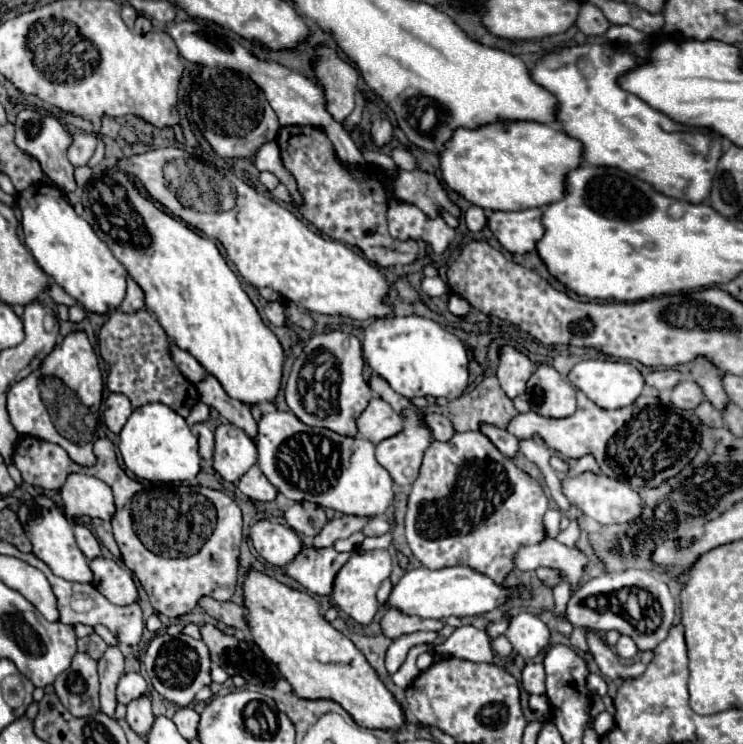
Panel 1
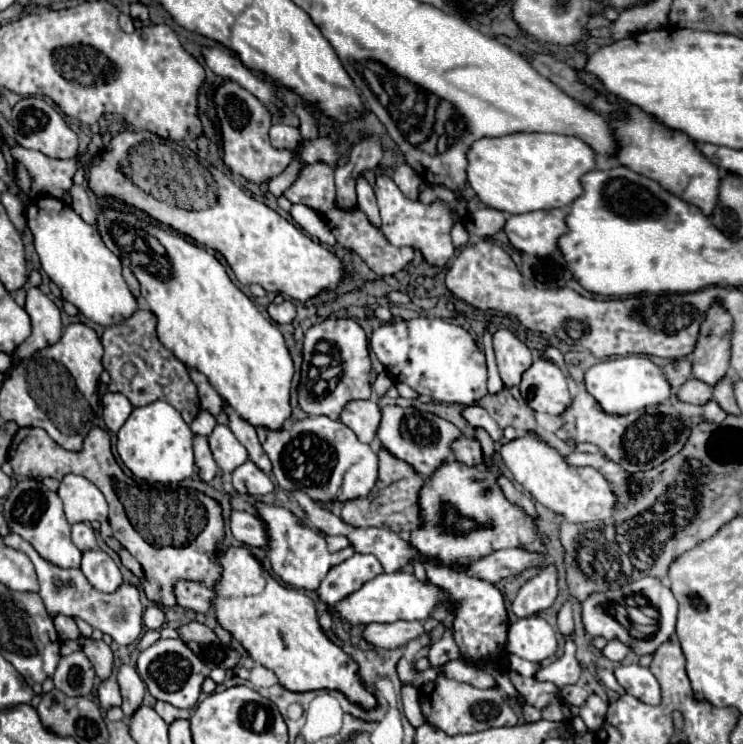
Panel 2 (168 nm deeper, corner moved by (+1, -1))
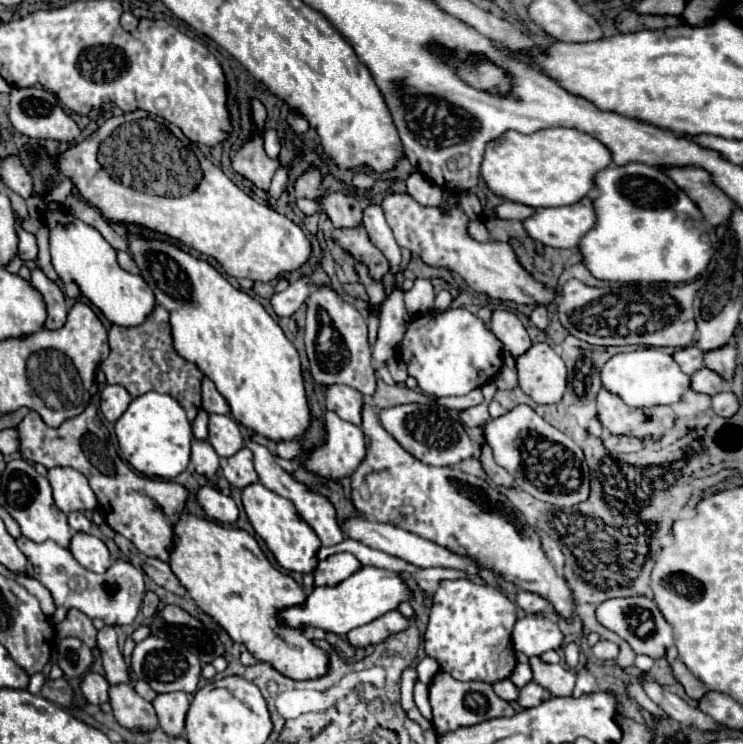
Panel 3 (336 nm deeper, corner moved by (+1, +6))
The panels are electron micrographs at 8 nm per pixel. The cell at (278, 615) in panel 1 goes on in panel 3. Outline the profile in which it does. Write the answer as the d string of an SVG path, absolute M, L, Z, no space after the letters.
M182 512L176 526L174 526L176 540L170 548L170 568L180 580L180 584L188 590L192 600L208 614L212 616L228 634L234 642L240 642L248 648L250 654L254 654L256 660L270 662L278 672L282 672L288 678L294 680L310 680L310 678L320 678L328 670L328 656L324 650L316 648L310 640L304 638L302 630L290 630L282 628L276 620L276 614L282 608L302 604L306 600L304 590L296 584L296 580L280 570L276 570L268 560L262 548L258 546L256 538L250 536L246 530L240 528L226 528L220 526L218 522L198 518L194 514Z

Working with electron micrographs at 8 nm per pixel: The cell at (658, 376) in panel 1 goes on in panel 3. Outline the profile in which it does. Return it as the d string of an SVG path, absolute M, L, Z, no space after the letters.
M688 346L688 348L680 348L674 352L674 360L680 364L682 372L686 374L694 374L696 370L700 370L704 366L702 360L702 350L696 346Z

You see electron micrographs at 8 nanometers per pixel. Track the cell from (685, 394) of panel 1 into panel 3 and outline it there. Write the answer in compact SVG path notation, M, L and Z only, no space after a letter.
M700 368L698 372L692 374L692 390L694 392L704 392L704 394L714 396L714 394L722 392L724 386L726 386L724 378L710 368Z

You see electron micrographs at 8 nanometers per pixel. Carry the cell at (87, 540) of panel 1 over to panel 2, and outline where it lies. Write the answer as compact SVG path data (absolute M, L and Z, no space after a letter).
M76 523L72 525L72 541L80 551L96 549L96 535L90 523Z

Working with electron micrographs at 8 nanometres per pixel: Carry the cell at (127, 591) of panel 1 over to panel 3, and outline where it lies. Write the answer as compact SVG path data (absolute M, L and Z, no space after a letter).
M74 532L68 550L78 564L92 572L106 572L106 568L112 564L106 544L86 532Z

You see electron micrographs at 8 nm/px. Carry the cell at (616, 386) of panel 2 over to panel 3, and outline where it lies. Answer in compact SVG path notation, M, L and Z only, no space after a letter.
M642 348L628 354L616 354L610 358L602 368L602 384L622 396L626 404L636 408L650 408L650 406L668 406L676 404L686 390L690 390L690 376L680 370L670 354L664 354L660 348Z

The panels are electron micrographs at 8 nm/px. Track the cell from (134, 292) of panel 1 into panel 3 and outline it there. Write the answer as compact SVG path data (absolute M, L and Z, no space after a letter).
M118 252L118 264L120 264L126 272L130 272L130 274L140 274L136 262L132 260L132 256L130 256L128 252Z

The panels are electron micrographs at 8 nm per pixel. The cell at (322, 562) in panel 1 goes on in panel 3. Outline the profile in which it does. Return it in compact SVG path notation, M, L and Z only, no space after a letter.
M254 482L242 490L242 506L256 534L266 542L282 568L292 572L312 572L316 568L316 552L320 548L320 540L314 530L298 516L290 500L278 496L276 492L270 492L260 482Z

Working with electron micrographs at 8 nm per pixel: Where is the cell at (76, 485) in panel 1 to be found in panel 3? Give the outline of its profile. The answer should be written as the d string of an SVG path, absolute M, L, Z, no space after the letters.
M50 468L46 474L56 506L68 512L88 512L96 510L98 500L88 486L88 480L74 468Z

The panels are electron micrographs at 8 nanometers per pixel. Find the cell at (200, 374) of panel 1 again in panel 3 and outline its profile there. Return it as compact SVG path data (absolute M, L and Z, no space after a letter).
M208 378L202 380L202 410L208 414L230 414L228 402L220 396L214 382Z

